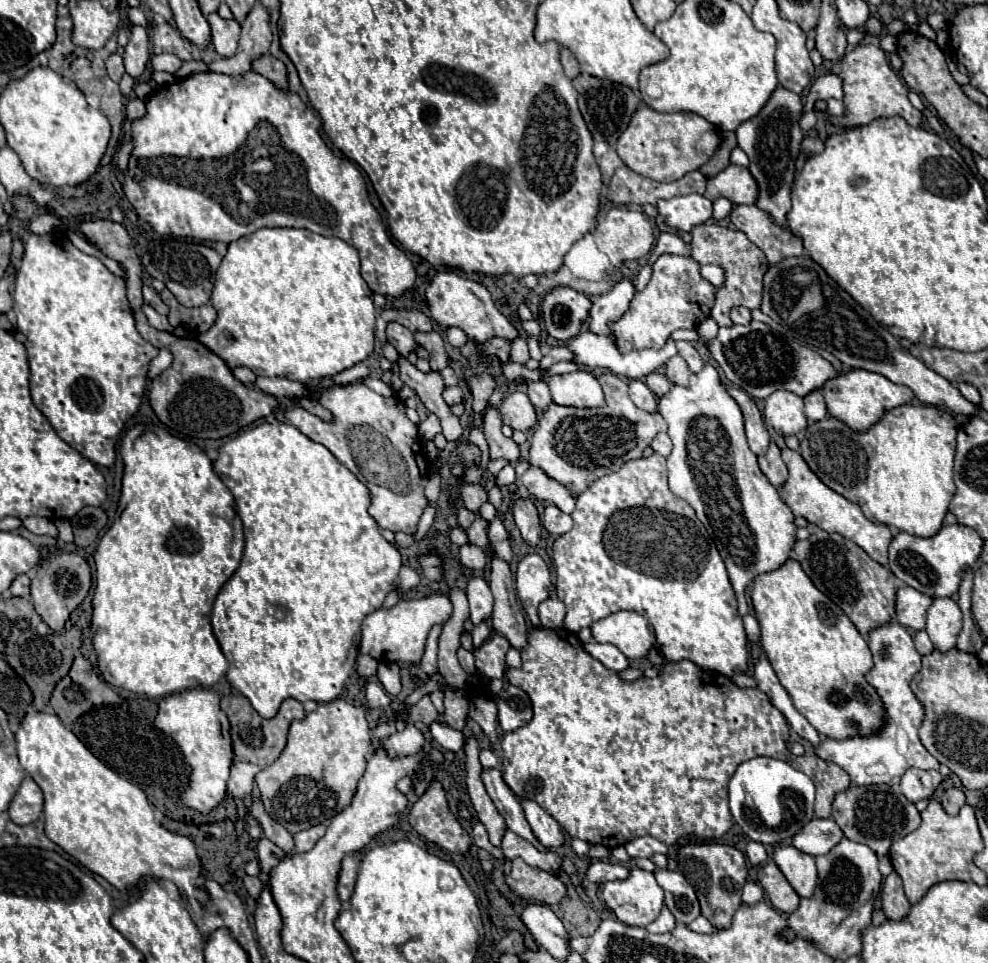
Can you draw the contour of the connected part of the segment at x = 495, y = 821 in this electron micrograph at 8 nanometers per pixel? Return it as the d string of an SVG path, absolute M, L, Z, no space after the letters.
M467 738L465 742L465 754L467 754L467 790L473 802L473 808L477 812L477 818L485 824L489 840L493 846L501 846L501 838L507 830L503 816L499 814L499 810L495 808L495 804L491 802L491 798L487 796L485 784L481 780L481 764L479 764L479 746L475 742L475 738Z

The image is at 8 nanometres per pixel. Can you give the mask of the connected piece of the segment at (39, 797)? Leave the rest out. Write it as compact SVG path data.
M25 776L25 780L21 782L17 794L13 796L9 804L7 814L11 822L25 826L25 824L33 824L35 820L39 820L41 812L43 812L43 792L33 782L31 776Z

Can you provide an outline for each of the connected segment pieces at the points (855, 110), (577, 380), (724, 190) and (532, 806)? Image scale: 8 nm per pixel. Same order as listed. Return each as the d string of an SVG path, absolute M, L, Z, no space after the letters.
M871 44L857 46L853 52L845 54L841 62L833 66L833 72L841 74L843 78L843 90L845 90L843 102L847 108L847 114L843 118L833 118L833 124L863 126L863 124L871 124L877 118L893 118L893 116L905 118L909 126L921 124L921 112L909 102L907 86L891 70L885 52L879 46L871 46Z
M577 370L571 374L555 374L547 382L555 404L563 406L603 406L603 390L597 378L589 372Z
M731 164L707 180L707 190L703 196L707 196L707 200L717 200L723 196L733 204L753 204L757 198L757 184L747 168Z
M523 800L523 810L525 810L525 818L527 822L531 824L533 828L533 834L537 836L537 840L551 848L551 850L557 850L565 844L565 834L559 826L559 822L555 818L551 818L537 802L533 800Z

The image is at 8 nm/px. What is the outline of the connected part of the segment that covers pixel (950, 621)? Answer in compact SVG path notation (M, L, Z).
M935 598L927 610L927 634L935 648L947 652L955 646L957 636L963 628L963 614L955 600Z

